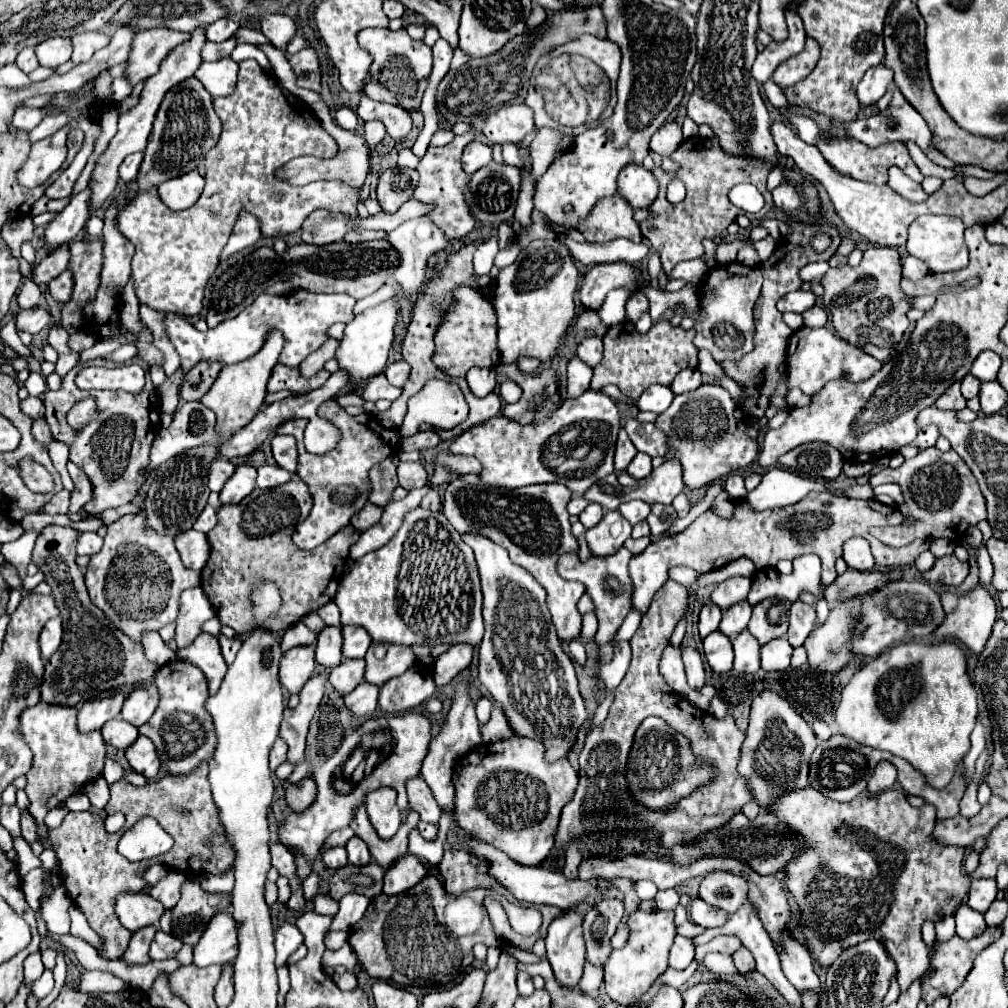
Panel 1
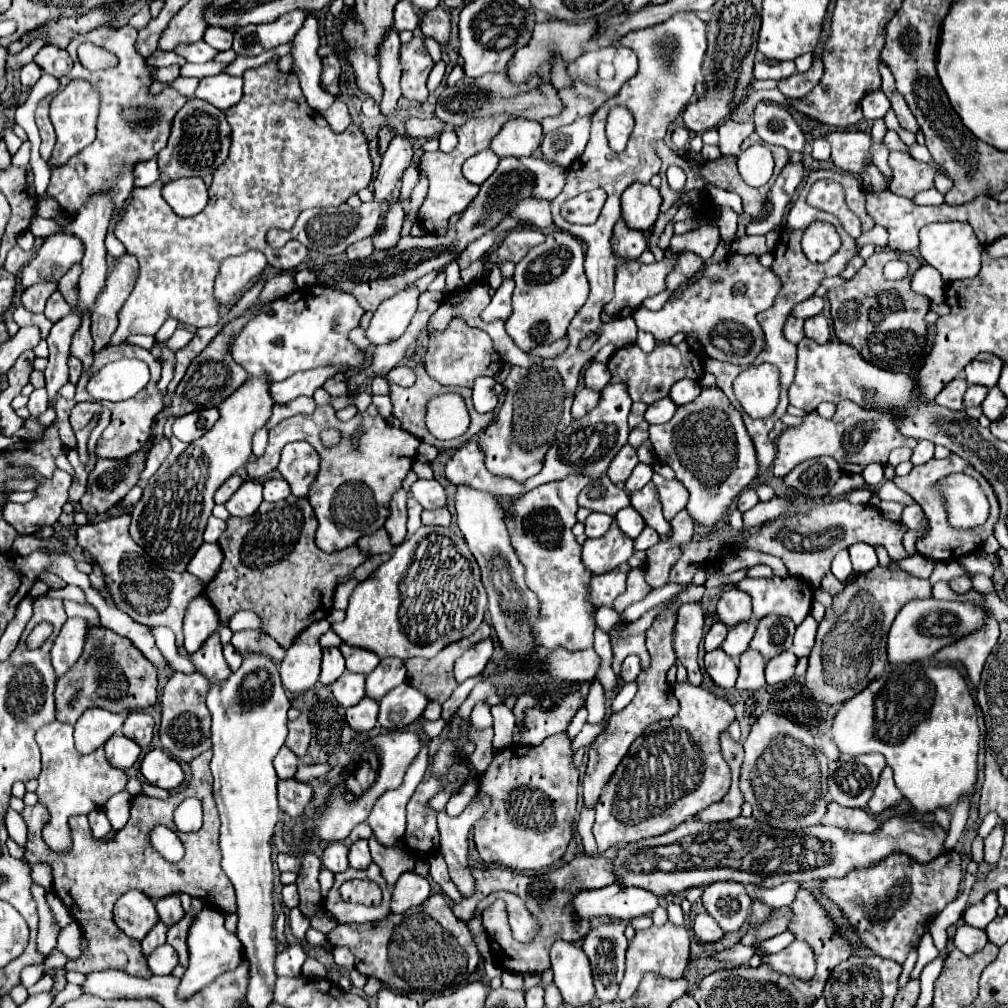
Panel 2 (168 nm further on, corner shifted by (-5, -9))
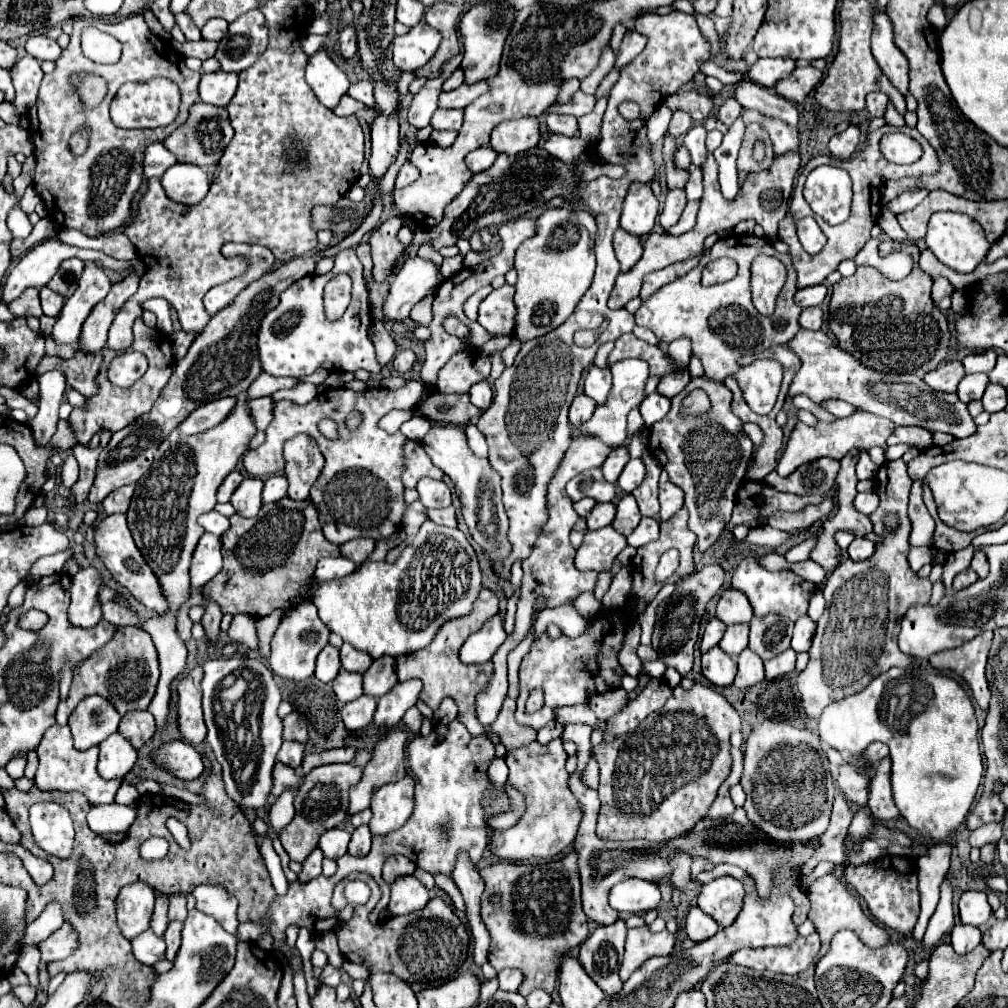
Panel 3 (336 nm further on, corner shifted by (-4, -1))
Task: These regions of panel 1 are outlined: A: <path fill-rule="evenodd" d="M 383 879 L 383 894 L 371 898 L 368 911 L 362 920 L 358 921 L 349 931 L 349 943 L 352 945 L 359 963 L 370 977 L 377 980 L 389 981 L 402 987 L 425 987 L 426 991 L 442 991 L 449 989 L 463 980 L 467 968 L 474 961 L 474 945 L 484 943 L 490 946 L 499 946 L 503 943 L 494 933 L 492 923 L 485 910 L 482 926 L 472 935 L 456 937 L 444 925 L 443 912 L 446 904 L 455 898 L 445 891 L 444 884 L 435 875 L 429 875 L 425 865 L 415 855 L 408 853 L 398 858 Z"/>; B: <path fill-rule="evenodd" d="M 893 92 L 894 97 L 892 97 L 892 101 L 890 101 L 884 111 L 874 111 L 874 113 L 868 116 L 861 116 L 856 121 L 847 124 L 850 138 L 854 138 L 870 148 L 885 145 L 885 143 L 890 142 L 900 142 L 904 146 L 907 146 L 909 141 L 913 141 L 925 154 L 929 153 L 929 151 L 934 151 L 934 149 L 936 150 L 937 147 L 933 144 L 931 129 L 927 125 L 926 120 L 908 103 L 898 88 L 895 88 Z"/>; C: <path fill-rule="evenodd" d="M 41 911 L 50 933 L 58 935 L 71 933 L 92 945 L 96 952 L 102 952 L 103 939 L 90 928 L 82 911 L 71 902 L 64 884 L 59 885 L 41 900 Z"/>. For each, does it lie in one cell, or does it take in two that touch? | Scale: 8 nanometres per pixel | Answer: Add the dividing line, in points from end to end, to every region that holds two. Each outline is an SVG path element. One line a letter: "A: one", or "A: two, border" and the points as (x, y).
A: two, border (427, 874), (405, 891), (398, 894), (383, 894)
B: one
C: two, border (72, 903), (68, 907), (70, 932)

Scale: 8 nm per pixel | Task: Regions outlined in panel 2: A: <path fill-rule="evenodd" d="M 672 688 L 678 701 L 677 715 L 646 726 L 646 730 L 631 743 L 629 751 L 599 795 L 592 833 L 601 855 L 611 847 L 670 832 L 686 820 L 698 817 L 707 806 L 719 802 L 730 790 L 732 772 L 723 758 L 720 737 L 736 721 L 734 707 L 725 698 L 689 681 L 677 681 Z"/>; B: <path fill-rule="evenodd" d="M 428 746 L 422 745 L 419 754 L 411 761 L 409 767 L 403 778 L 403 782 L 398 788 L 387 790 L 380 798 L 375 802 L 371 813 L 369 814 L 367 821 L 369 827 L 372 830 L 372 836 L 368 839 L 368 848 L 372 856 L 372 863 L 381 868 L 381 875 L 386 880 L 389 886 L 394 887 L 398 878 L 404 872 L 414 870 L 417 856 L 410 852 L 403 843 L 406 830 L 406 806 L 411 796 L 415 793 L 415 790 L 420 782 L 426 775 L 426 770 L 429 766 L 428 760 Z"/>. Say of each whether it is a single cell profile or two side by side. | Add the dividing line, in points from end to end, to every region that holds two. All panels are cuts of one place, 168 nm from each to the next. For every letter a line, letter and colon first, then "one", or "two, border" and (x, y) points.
A: one
B: two, border (372, 836), (386, 846), (395, 845), (400, 842)

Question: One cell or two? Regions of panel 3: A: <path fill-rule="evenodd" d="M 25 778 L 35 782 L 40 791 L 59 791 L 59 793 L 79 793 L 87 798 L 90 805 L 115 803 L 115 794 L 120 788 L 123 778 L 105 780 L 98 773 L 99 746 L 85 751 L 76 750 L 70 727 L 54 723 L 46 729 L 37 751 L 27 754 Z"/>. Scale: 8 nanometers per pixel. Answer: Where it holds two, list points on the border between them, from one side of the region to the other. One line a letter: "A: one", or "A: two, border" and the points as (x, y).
A: two, border (36, 751), (38, 765), (33, 780)

